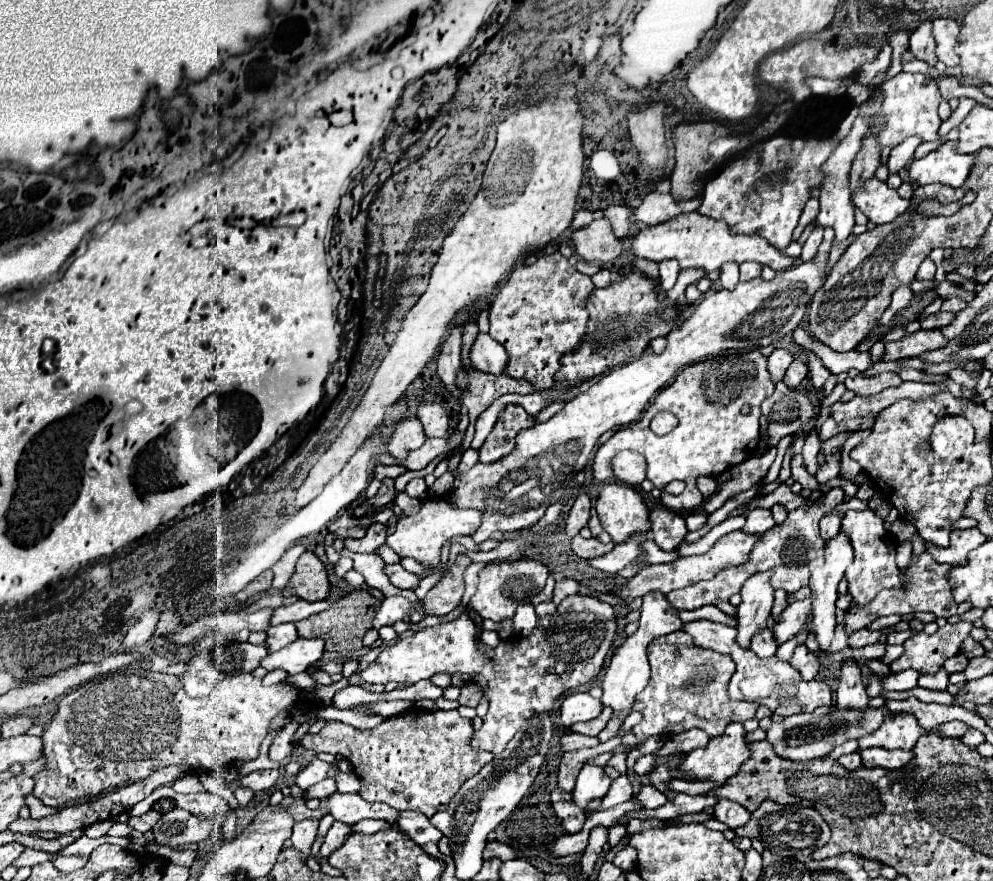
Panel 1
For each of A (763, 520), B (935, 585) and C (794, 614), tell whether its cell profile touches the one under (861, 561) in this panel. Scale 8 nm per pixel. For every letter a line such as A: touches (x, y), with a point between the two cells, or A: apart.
A: apart
B: touches (877, 593)
C: apart

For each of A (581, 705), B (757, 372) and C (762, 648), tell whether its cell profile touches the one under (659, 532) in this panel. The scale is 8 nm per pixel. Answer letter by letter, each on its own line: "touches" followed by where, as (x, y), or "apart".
A: apart
B: touches (671, 510)
C: apart

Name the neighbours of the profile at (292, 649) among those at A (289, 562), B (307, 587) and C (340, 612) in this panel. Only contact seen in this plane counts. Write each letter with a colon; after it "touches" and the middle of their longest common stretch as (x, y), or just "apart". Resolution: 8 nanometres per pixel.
A: apart
B: apart
C: touches (315, 637)

